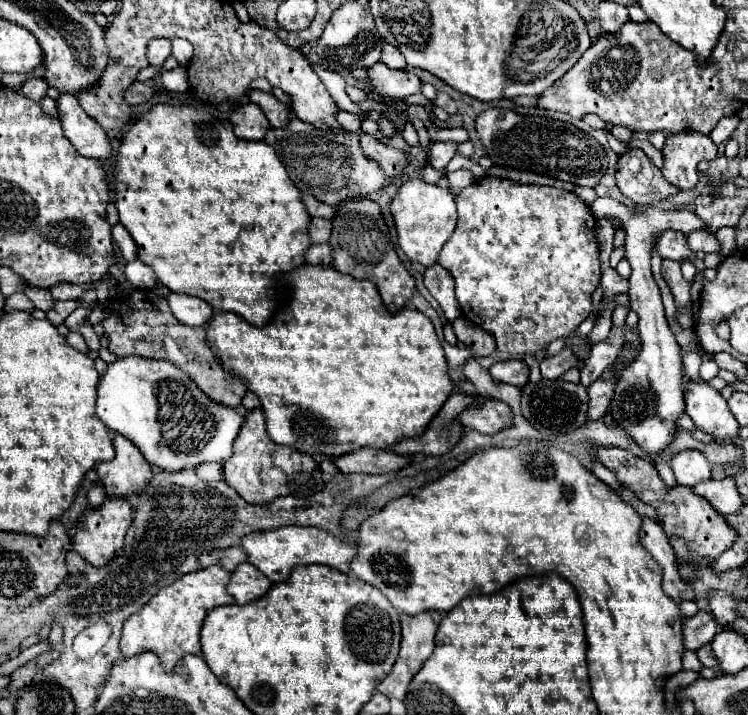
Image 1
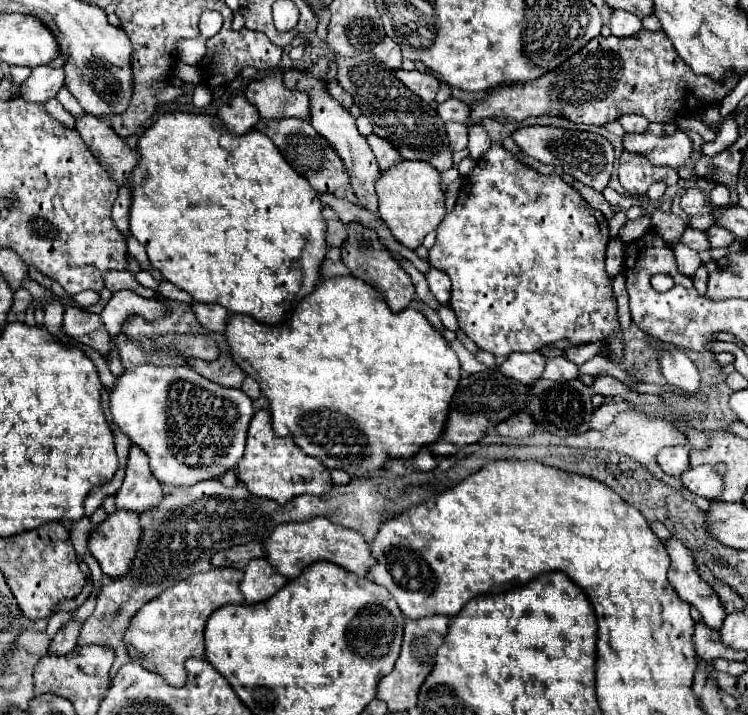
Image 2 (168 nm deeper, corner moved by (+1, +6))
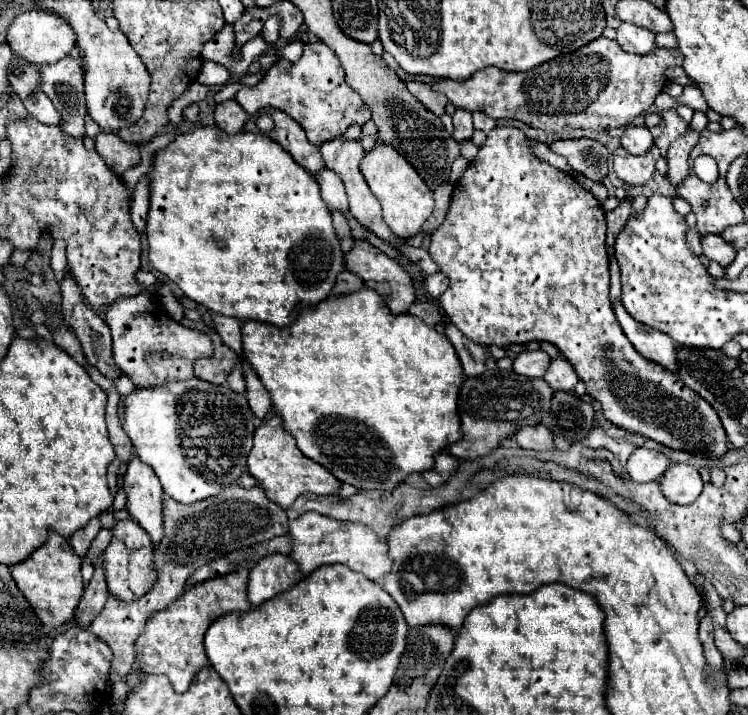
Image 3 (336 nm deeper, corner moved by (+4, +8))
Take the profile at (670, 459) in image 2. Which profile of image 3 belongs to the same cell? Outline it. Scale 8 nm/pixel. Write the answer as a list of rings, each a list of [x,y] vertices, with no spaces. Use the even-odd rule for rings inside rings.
[[[637,448],[629,460],[627,460],[627,474],[635,482],[649,482],[649,480],[659,480],[661,472],[667,470],[671,462],[657,450],[645,450]]]

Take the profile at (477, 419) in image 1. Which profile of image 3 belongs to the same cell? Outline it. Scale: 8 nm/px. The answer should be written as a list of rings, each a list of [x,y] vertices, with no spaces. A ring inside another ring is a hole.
[[[535,426],[535,428],[521,428],[515,436],[515,442],[519,442],[521,448],[545,452],[545,450],[555,450],[553,444],[553,434],[545,426]]]

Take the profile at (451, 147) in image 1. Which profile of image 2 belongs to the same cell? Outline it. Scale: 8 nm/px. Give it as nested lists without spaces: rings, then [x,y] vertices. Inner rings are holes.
[[[448,122],[446,124],[446,134],[448,134],[448,142],[450,142],[452,152],[458,152],[458,150],[466,148],[466,144],[468,144],[468,128],[466,128],[466,124]]]

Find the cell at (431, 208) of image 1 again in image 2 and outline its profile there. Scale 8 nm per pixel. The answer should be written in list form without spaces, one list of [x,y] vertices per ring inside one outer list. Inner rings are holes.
[[[404,160],[390,168],[388,172],[382,172],[376,194],[380,200],[380,218],[392,232],[392,236],[406,248],[416,250],[424,236],[428,232],[434,232],[438,224],[446,216],[446,204],[444,204],[444,192],[440,188],[440,176],[438,172],[428,166],[426,162],[410,162]]]

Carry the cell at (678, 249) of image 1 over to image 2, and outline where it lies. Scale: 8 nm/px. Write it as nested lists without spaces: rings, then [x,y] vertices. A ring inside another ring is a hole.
[[[686,226],[684,234],[680,236],[680,244],[696,250],[696,252],[704,252],[704,250],[710,250],[710,244],[706,242],[706,234],[702,230],[696,230],[692,226]]]

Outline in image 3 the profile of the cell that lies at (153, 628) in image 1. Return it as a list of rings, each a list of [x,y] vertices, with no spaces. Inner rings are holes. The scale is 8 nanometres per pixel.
[[[241,568],[241,572],[231,572],[227,576],[219,576],[215,580],[207,580],[203,584],[197,584],[195,588],[185,590],[175,600],[175,604],[155,614],[147,622],[145,632],[139,636],[139,642],[135,642],[137,666],[147,674],[167,676],[175,692],[179,694],[187,692],[195,674],[209,664],[203,648],[203,636],[207,628],[217,618],[229,612],[247,612],[251,608],[247,600],[247,580],[249,580],[249,570]]]

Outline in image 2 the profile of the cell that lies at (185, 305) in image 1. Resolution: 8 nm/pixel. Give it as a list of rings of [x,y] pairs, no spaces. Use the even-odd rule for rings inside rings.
[[[192,302],[192,312],[196,320],[208,330],[208,332],[224,332],[224,322],[228,316],[228,310],[218,304],[202,304]]]

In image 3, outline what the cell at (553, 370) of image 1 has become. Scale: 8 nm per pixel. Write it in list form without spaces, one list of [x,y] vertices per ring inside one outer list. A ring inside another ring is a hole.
[[[553,358],[551,360],[551,366],[545,374],[545,380],[547,384],[551,384],[551,388],[555,390],[563,390],[563,392],[569,392],[575,388],[575,384],[579,382],[575,370],[571,368],[571,364],[565,360],[565,358]]]

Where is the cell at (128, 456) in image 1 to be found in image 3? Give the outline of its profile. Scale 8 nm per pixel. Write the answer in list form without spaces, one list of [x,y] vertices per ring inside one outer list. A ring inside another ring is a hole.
[[[133,458],[125,472],[127,510],[133,520],[151,536],[153,544],[163,538],[163,488],[147,464]]]

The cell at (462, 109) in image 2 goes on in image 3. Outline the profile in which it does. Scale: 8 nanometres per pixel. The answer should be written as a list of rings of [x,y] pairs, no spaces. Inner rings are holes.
[[[473,112],[473,124],[475,124],[477,130],[491,132],[497,126],[497,120],[491,118],[491,116],[485,116],[483,112]]]

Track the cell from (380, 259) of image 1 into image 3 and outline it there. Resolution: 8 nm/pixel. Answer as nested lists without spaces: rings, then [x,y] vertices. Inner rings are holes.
[[[357,240],[355,248],[345,256],[345,260],[347,260],[347,270],[357,274],[359,278],[363,278],[365,286],[375,290],[387,302],[391,314],[405,314],[409,310],[409,306],[415,302],[415,288],[413,288],[411,276],[403,270],[403,266],[397,260],[391,260],[379,248],[371,246],[365,240]]]

